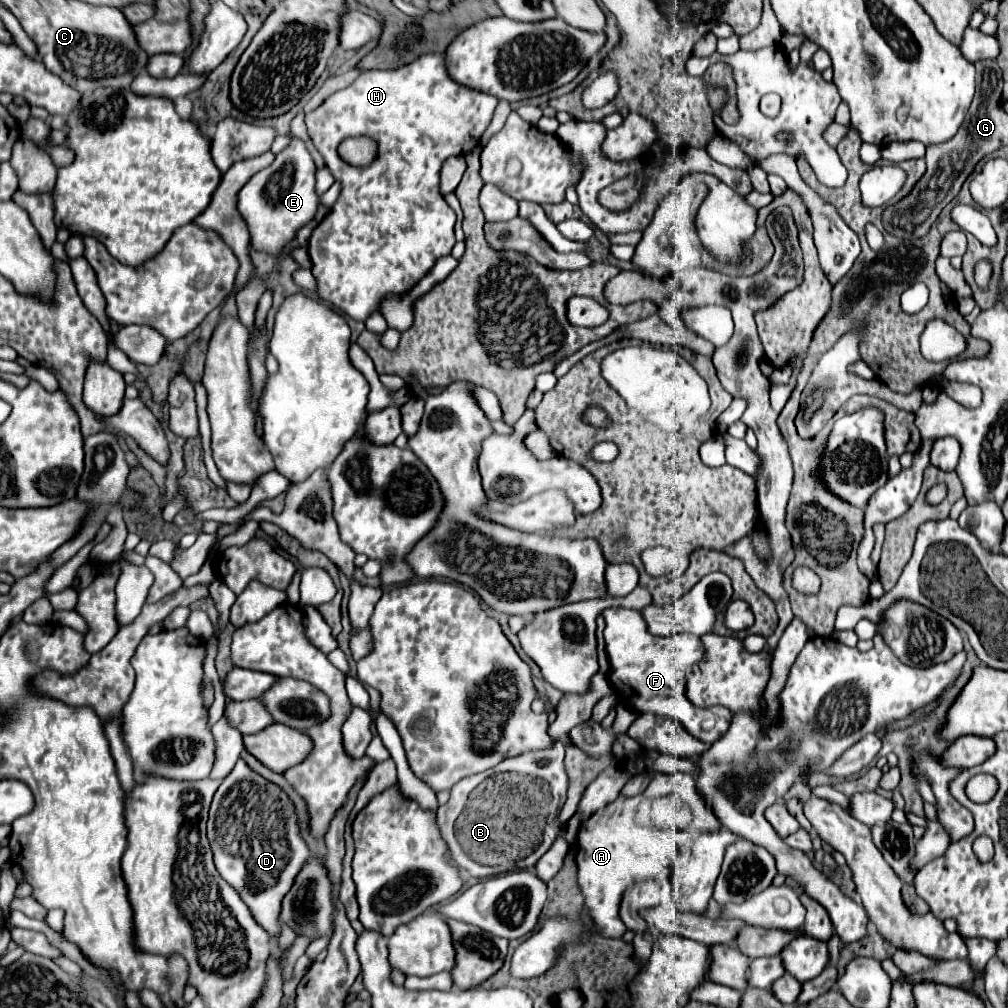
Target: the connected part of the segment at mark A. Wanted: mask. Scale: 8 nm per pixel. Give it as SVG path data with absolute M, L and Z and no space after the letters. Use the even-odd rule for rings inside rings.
M655 772L655 774L653 774L653 780L651 780L651 784L649 784L649 786L647 786L647 790L645 790L645 792L643 792L643 794L639 794L639 796L633 796L633 798L627 798L627 796L623 796L623 794L619 794L619 796L617 796L617 802L613 802L613 804L607 804L607 806L605 806L605 808L601 808L601 810L597 810L597 812L595 812L595 814L591 814L591 816L589 816L589 818L587 818L587 820L585 820L585 822L583 822L583 826L581 826L581 830L579 830L579 836L577 836L577 856L575 856L575 860L577 860L577 882L579 882L579 890L581 890L581 894L583 894L583 898L585 898L585 908L587 908L587 916L589 916L589 918L591 918L591 922L593 922L593 930L595 930L595 934L599 934L599 936L605 936L605 938L621 938L621 936L623 936L623 932L625 932L625 924L623 924L623 922L621 922L621 918L619 918L619 898L623 898L623 890L627 890L627 886L631 886L631 882L637 882L637 880L639 880L639 878L655 878L655 880L659 880L659 882L663 882L663 880L665 880L665 878L667 878L667 876L671 876L671 868L673 868L673 864L675 864L675 862L677 862L677 858L681 858L681 860L683 860L683 858L689 858L689 854L691 854L691 842L693 842L693 840L695 840L695 838L697 838L697 836L699 836L699 834L701 834L701 832L703 832L703 830L719 830L719 828L721 828L721 826L719 826L719 820L717 820L717 818L715 818L715 814L711 814L711 810L707 810L707 806L705 806L705 804L703 804L703 798L699 798L699 792L697 792L697 790L695 790L695 778L693 778L693 776L691 776L691 774L681 774L681 772L675 772L675 774L659 774L659 772ZM661 796L681 796L681 802L683 802L683 804L687 804L687 803L686 803L686 802L684 802L684 800L689 800L689 808L693 808L693 812L692 812L692 810L691 810L691 820L689 820L689 826L687 826L687 828L685 828L685 830L677 830L677 828L673 828L673 830L657 830L657 828L655 828L655 826L651 826L651 810L653 810L653 800L655 800L655 798L661 798ZM639 806L642 806L642 807L643 807L643 808L644 808L644 810L645 810L645 811L648 811L648 813L649 813L649 814L648 814L648 815L649 815L649 819L648 819L648 821L647 821L647 822L646 822L646 823L645 823L645 824L639 824L639 822L637 822L637 814L639 814Z

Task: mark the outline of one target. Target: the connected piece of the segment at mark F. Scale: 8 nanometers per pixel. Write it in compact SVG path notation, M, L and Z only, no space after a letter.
M607 608L603 610L605 618L605 644L607 656L611 662L609 668L609 682L613 684L619 700L623 706L629 706L637 712L651 712L659 716L673 718L681 722L681 726L695 738L705 744L713 744L719 740L731 722L731 710L725 706L709 706L709 708L695 708L685 696L687 684L687 670L691 664L703 658L701 640L693 634L679 634L679 636L653 636L647 632L647 624L639 610L631 608Z

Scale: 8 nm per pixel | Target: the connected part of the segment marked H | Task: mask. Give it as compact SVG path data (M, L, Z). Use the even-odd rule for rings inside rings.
M427 54L427 56L423 56L423 58L417 58L415 62L411 62L411 64L407 64L407 66L403 66L403 68L397 68L397 70L371 70L371 72L363 72L363 74L359 74L359 78L351 84L351 86L347 86L347 88L343 88L343 90L339 90L339 92L335 92L335 94L331 94L329 98L327 98L327 102L323 102L319 108L315 108L313 112L309 112L309 114L305 114L305 124L307 124L307 132L309 132L309 136L311 136L311 140L313 140L313 144L315 144L315 148L319 150L319 154L323 156L323 160L325 160L325 166L329 166L329 172L333 174L333 178L335 180L339 180L341 182L341 194L339 194L339 198L337 198L337 202L333 204L333 208L331 208L331 212L321 220L321 224L313 230L313 234L311 234L311 240L309 240L309 256L311 256L311 262L313 262L313 276L315 276L315 280L317 280L317 296L319 298L323 298L323 300L327 300L327 302L331 302L331 304L335 304L339 310L343 310L349 318L353 318L353 320L367 320L375 310L379 310L381 308L381 302L387 298L387 296L401 296L401 294L405 294L405 292L409 292L431 268L433 268L433 264L441 258L441 256L449 256L451 254L451 250L453 250L453 246L455 246L455 234L453 234L453 226L455 226L455 212L447 206L447 202L445 202L445 198L441 196L441 192L439 192L439 170L441 170L441 164L449 158L449 156L461 156L461 154L467 154L467 152L471 152L477 144L479 144L479 138L483 136L483 132L487 130L487 126L489 126L489 122L491 122L491 118L493 118L493 110L495 110L495 106L497 106L497 98L495 96L491 96L491 94L485 94L485 92L479 92L479 90L471 90L471 88L467 88L467 86L461 86L461 84L457 84L457 82L453 82L451 78L449 78L449 74L447 74L447 70L445 70L445 62L443 62L443 54ZM351 136L371 136L371 138L375 138L377 142L379 142L379 154L377 154L377 160L371 164L371 166L361 166L361 168L355 168L355 166L349 166L349 164L343 164L343 160L339 158L339 154L337 154L337 146L341 144L341 140L345 140L345 138L351 138Z

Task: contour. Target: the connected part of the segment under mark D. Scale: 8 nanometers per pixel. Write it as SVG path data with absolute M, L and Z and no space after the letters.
M239 760L213 796L207 838L219 874L243 894L243 902L247 902L253 918L269 934L279 934L277 918L283 894L291 890L297 874L309 858L309 848L297 828L293 802L279 786L267 782Z

